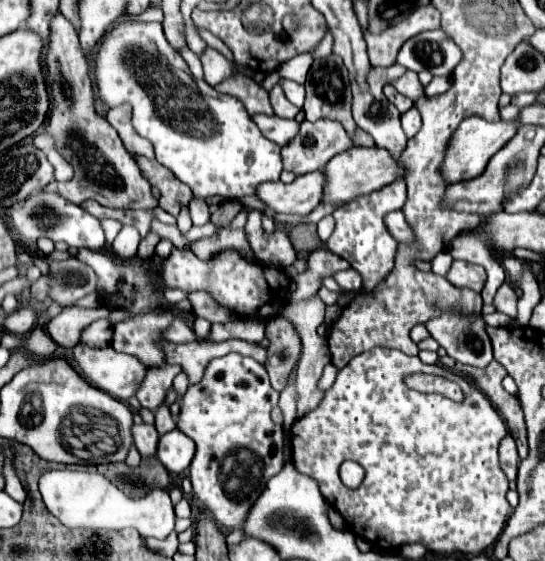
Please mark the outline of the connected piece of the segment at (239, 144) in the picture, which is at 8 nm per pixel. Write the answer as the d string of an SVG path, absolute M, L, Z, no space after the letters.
M124 22L106 32L94 54L94 80L98 86L98 98L106 110L120 104L132 106L134 130L152 142L156 160L174 172L178 180L188 184L198 198L220 194L226 198L240 198L256 194L258 184L276 182L282 172L280 146L264 138L258 126L250 120L242 102L230 94L220 98L204 94L188 72L182 56L170 46L164 36L162 24L156 22Z

